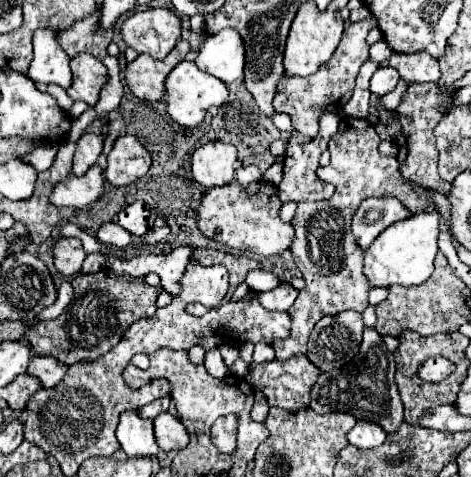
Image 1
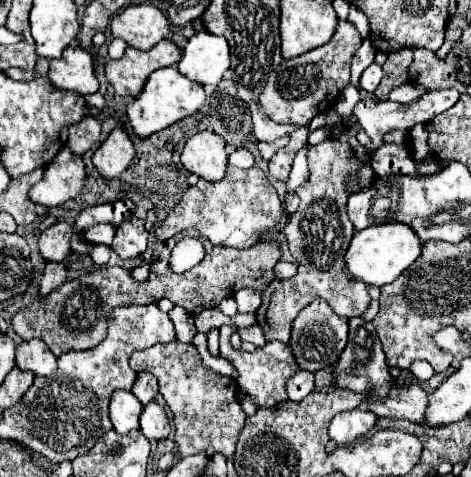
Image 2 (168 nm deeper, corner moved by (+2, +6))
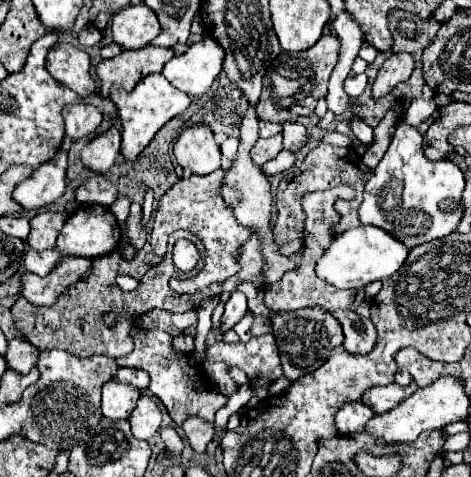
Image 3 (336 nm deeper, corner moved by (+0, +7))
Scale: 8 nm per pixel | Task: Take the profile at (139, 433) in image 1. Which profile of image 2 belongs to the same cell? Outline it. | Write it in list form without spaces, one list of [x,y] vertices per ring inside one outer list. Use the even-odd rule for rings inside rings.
[[[116,390],[110,398],[110,422],[118,434],[128,434],[128,430],[136,430],[140,418],[142,404],[128,390]]]

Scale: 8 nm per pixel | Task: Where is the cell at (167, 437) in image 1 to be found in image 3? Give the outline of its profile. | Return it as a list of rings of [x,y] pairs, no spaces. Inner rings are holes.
[[[140,397],[134,413],[130,415],[130,425],[132,425],[132,435],[138,439],[148,441],[156,433],[160,433],[162,413],[160,413],[160,407],[156,405],[156,401],[150,397]]]

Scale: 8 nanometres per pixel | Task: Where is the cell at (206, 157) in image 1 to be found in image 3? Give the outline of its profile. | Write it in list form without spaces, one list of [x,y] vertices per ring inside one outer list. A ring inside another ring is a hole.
[[[194,125],[182,131],[174,145],[176,161],[196,175],[208,175],[222,167],[222,153],[208,125]]]

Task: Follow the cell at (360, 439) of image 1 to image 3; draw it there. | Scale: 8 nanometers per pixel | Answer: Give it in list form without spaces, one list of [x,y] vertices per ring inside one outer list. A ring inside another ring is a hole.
[[[346,403],[338,413],[336,413],[336,429],[342,435],[356,433],[364,429],[364,425],[374,417],[374,411],[368,409],[366,405],[358,403]]]

